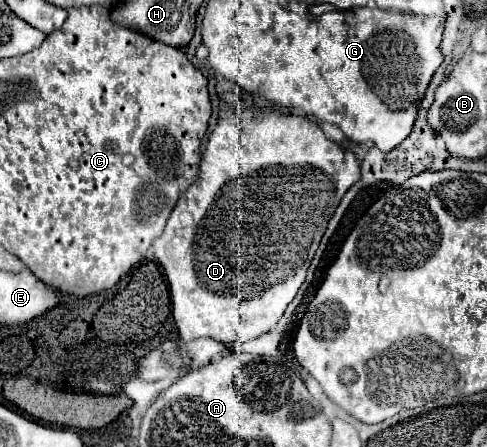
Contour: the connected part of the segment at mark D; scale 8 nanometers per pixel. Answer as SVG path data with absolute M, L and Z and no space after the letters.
M242 113L234 119L220 119L216 129L210 133L208 137L208 145L202 153L202 161L200 161L200 175L198 179L182 193L184 201L178 201L172 215L168 217L166 229L162 233L162 237L158 237L152 247L154 247L154 261L158 263L158 267L162 269L168 287L170 287L170 299L172 299L172 315L180 333L180 339L184 341L194 341L200 337L210 337L222 343L246 343L266 331L270 331L272 327L276 327L276 323L280 321L280 317L284 315L286 307L290 305L290 301L296 297L300 285L304 283L306 277L306 269L310 267L312 255L318 249L318 243L328 227L330 217L334 215L340 199L344 197L344 193L356 183L360 181L360 165L356 161L356 155L350 149L344 149L342 145L330 141L322 129L318 127L318 123L296 117L296 115L266 115L262 119L256 119L254 113Z

